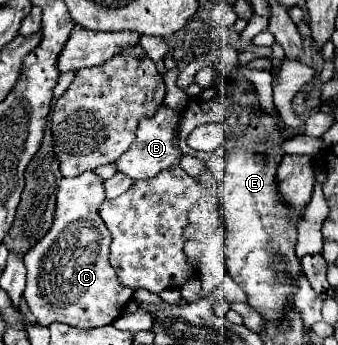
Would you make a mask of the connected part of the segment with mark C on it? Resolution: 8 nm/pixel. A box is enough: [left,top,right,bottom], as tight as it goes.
[23,171,133,327]

